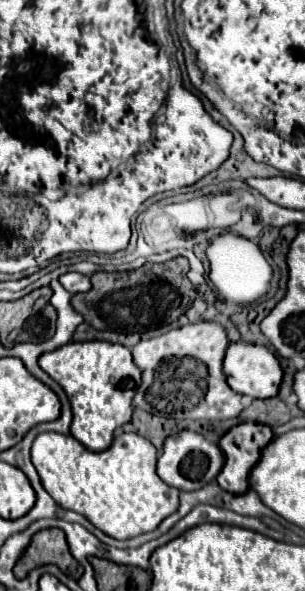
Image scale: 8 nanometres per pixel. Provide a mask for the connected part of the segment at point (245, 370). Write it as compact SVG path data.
M245 342L231 344L227 350L227 356L225 356L225 362L223 362L223 370L227 376L227 384L237 394L261 398L261 400L277 396L281 380L283 380L283 370L281 370L275 354L269 352L265 346L257 346L257 344L245 344Z

